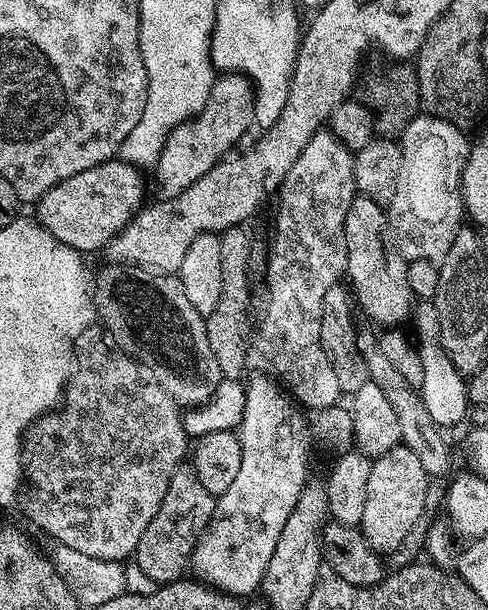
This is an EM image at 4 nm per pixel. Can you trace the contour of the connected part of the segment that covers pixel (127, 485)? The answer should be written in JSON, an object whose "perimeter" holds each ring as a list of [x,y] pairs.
{"perimeter":[[[92,326],[88,330],[84,330],[84,334],[80,334],[80,338],[76,338],[74,343],[74,363],[76,367],[73,369],[70,383],[66,385],[66,390],[64,393],[64,399],[60,407],[53,411],[48,412],[44,416],[38,417],[38,419],[33,420],[30,425],[26,428],[26,433],[22,435],[22,470],[24,473],[25,483],[30,483],[30,497],[26,500],[26,508],[30,511],[30,520],[38,528],[43,528],[48,535],[54,539],[53,543],[55,545],[63,544],[68,546],[72,550],[80,550],[80,554],[88,554],[88,558],[100,558],[101,560],[117,560],[119,562],[126,562],[133,557],[136,546],[140,542],[140,537],[144,535],[144,530],[148,530],[148,522],[152,522],[152,518],[156,518],[156,510],[160,510],[160,502],[164,502],[164,493],[168,490],[168,482],[172,478],[172,474],[177,470],[183,463],[182,455],[187,455],[188,452],[188,437],[184,426],[182,425],[183,413],[180,411],[179,405],[176,404],[168,393],[166,393],[157,382],[154,381],[153,377],[149,375],[142,365],[138,364],[137,361],[133,360],[128,354],[124,353],[118,347],[108,339],[106,332],[103,331],[101,327]]]}

